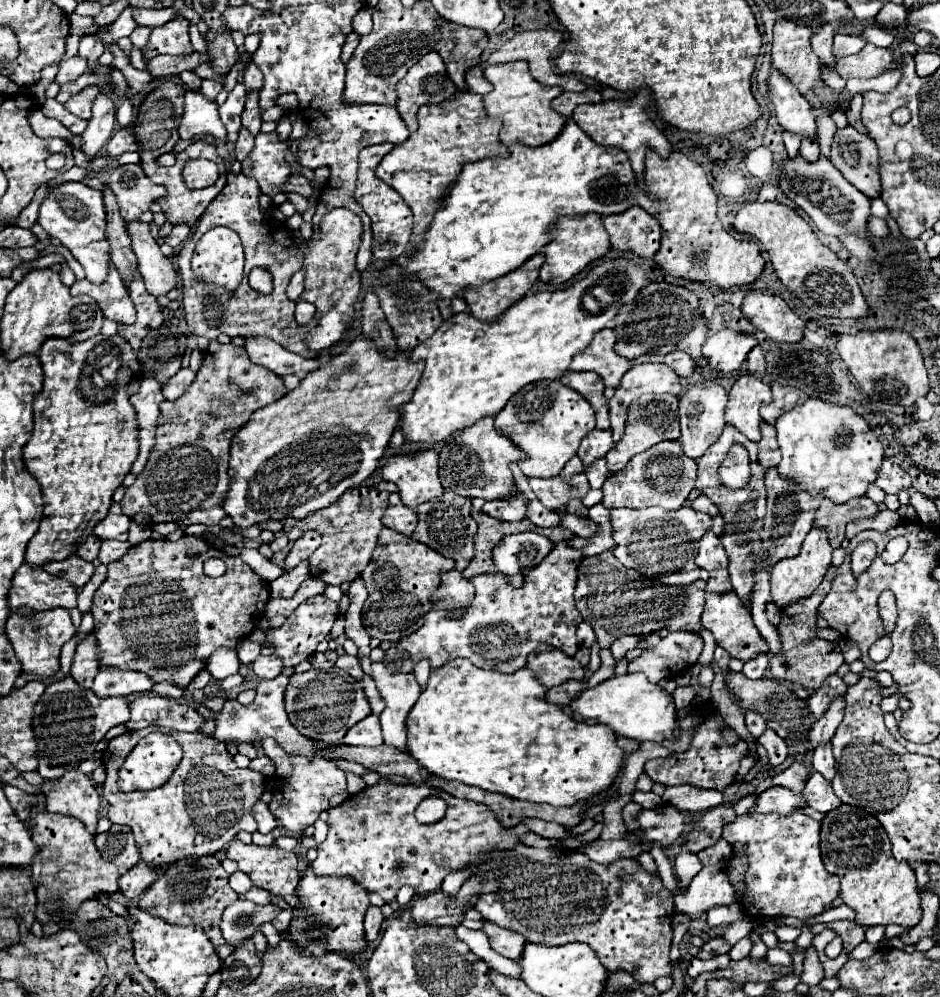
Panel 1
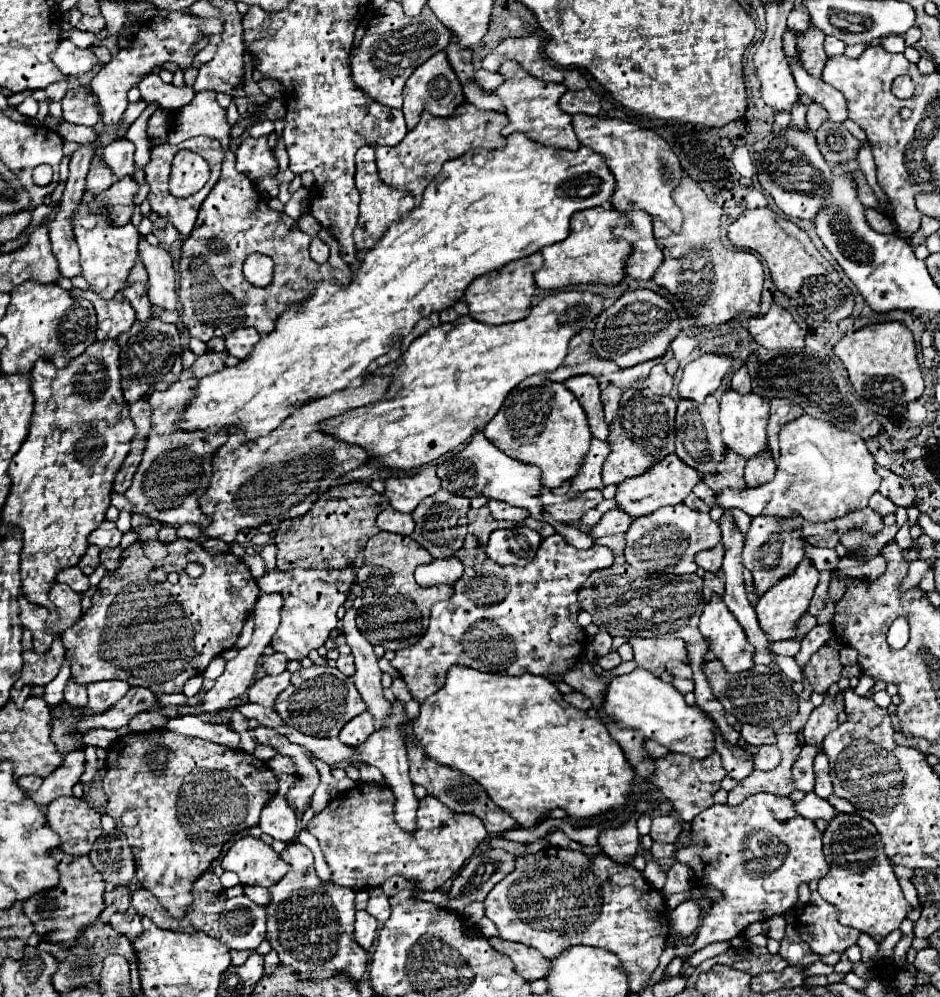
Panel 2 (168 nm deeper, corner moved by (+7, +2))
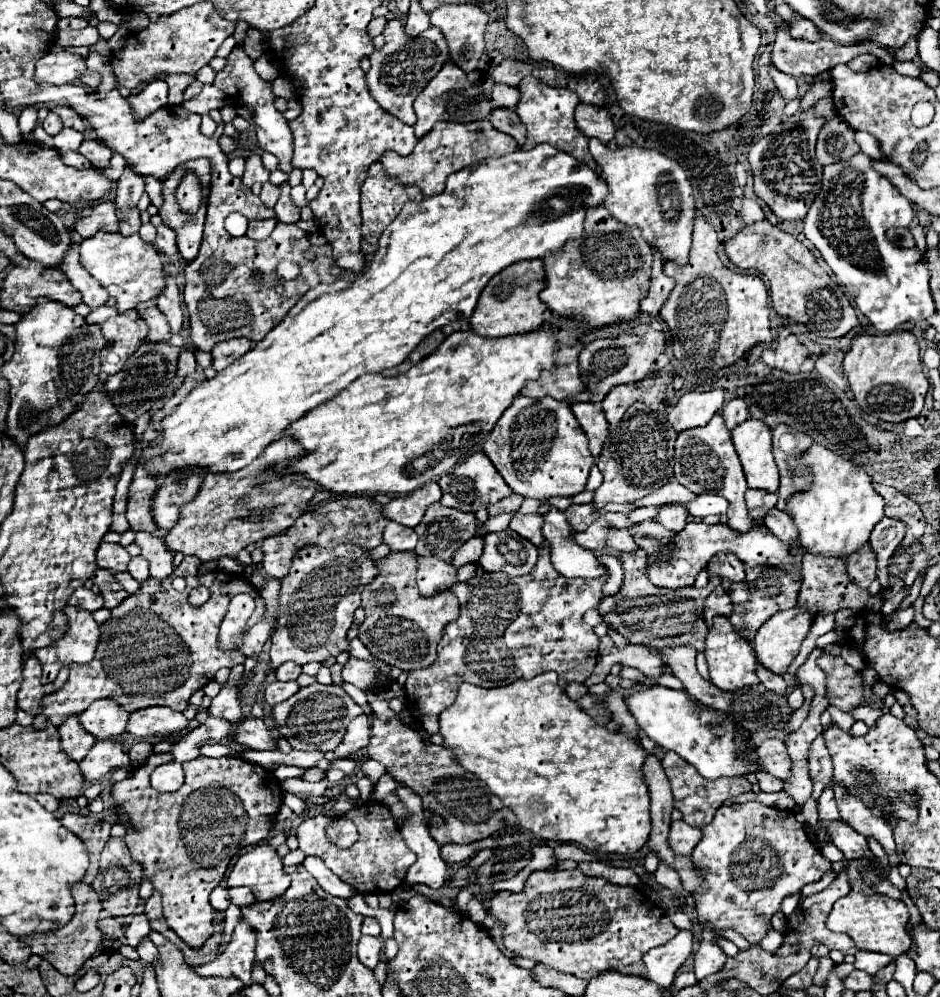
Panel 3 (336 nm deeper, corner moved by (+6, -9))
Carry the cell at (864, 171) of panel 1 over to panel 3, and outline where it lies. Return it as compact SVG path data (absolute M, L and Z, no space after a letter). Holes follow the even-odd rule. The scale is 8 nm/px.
M834 116L822 126L816 146L816 158L822 166L836 162L836 158L850 158L858 150L860 146L854 140L852 126L844 122L840 116Z

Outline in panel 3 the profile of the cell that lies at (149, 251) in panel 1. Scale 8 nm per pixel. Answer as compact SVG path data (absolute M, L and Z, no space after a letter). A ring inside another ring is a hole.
M172 276L166 278L166 290L162 290L162 294L156 298L156 302L158 302L158 308L162 310L162 314L168 318L172 332L180 332L182 322L184 322L184 314L182 314L180 292L178 292L178 286Z

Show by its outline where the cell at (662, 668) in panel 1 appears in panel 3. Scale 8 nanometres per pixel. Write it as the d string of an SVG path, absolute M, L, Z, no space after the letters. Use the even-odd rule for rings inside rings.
M628 644L624 648L614 648L610 652L606 652L604 656L600 654L594 672L586 678L584 684L592 686L592 684L602 682L602 674L608 674L614 664L638 668L646 676L660 676L662 674L662 658L658 658L658 652L654 652L646 646Z

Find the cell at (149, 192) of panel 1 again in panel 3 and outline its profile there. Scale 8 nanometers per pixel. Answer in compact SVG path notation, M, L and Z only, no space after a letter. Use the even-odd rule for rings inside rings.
M100 202L98 206L94 206L90 216L86 216L74 224L74 230L82 238L92 238L100 230L118 232L118 218L116 218L114 202Z

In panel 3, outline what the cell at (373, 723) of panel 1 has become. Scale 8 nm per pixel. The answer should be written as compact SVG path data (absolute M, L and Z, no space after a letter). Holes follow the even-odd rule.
M360 714L358 718L354 718L350 722L350 726L348 726L342 742L334 750L334 754L336 754L336 758L350 756L350 754L366 748L368 746L368 740L370 740L370 724L368 724L366 714Z

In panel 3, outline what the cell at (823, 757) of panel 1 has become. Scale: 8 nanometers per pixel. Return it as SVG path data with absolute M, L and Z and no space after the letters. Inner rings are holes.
M830 786L818 798L818 818L822 822L840 820L840 812L838 812L838 806L836 806L836 800L834 800L834 792L832 792Z

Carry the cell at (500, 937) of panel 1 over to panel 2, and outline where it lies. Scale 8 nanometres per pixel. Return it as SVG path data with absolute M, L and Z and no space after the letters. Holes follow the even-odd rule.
M489 937L489 943L495 951L507 955L513 961L515 973L521 975L525 981L541 979L541 975L545 975L545 967L549 967L547 959L533 947L527 947L523 943L503 941L499 937Z

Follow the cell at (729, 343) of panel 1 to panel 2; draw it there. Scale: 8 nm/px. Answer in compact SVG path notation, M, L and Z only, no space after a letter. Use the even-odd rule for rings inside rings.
M703 353L683 369L683 379L679 383L679 395L703 403L707 395L717 391L723 377L733 367L731 355Z

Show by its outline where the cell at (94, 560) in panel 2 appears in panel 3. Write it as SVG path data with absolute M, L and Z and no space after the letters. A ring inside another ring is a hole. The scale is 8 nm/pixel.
M96 570L92 576L92 582L100 588L100 594L106 600L108 610L114 610L128 596L128 592L118 584L114 574L110 574L108 570Z

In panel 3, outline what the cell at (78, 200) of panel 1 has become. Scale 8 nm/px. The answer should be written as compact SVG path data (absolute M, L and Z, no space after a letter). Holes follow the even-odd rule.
M98 232L94 238L88 238L80 244L80 262L82 266L106 286L112 298L116 298L116 308L124 314L134 310L140 302L156 298L166 286L166 274L162 270L160 252L144 242L138 234L122 236Z

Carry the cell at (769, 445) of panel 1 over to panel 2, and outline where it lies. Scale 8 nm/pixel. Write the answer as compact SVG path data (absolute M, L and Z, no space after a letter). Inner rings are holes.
M763 449L761 455L747 459L747 465L745 465L747 487L757 487L761 483L767 483L769 479L773 479L773 471L775 471L775 461L771 457L771 451Z

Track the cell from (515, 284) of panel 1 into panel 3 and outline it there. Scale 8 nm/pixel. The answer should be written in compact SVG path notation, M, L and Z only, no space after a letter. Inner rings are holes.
M540 258L520 260L504 268L482 290L478 306L470 318L472 330L482 336L512 336L538 330L544 324L544 312L548 310L548 306L538 298L538 294L544 288L546 288L546 276Z

